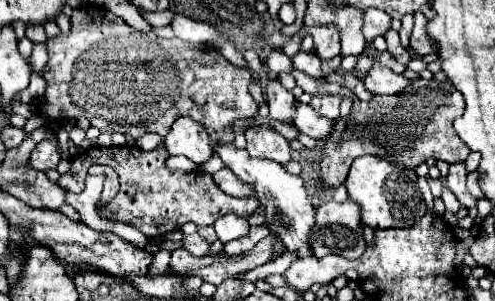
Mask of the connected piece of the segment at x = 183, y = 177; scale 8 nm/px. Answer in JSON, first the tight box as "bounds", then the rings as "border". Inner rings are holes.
{"bounds":[61,143,257,243],"border":[[[163,143],[159,147],[155,147],[153,151],[141,151],[139,147],[91,147],[83,153],[77,153],[71,159],[71,171],[67,175],[61,177],[61,185],[69,191],[81,191],[83,187],[83,169],[87,171],[87,167],[91,163],[101,163],[101,165],[109,165],[117,171],[117,175],[121,175],[121,193],[105,207],[103,217],[109,217],[113,221],[123,221],[123,223],[131,223],[133,227],[137,227],[139,231],[147,231],[149,239],[157,239],[163,237],[171,231],[177,231],[181,225],[185,223],[195,223],[201,237],[209,243],[213,243],[217,239],[213,223],[227,215],[227,213],[235,213],[239,217],[249,217],[255,209],[257,209],[257,199],[255,197],[245,197],[245,199],[237,199],[231,197],[227,193],[223,193],[211,175],[199,171],[193,173],[185,173],[185,171],[171,171],[165,163],[169,153],[167,149],[163,149]]]}

